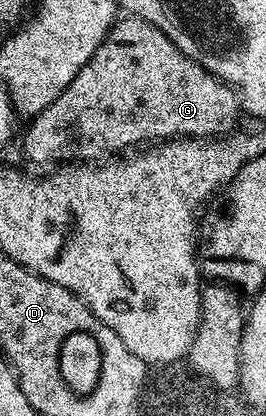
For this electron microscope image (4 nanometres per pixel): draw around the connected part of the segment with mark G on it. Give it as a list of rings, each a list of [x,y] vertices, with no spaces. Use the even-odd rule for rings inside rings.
[[[123,17],[111,28],[109,39],[63,90],[61,97],[30,120],[31,128],[23,139],[23,151],[29,162],[50,168],[68,161],[99,161],[106,156],[103,155],[106,151],[123,153],[140,145],[180,137],[223,137],[236,130],[235,122],[241,116],[241,100],[235,88],[210,75],[200,63],[177,49],[161,29],[144,19]]]

